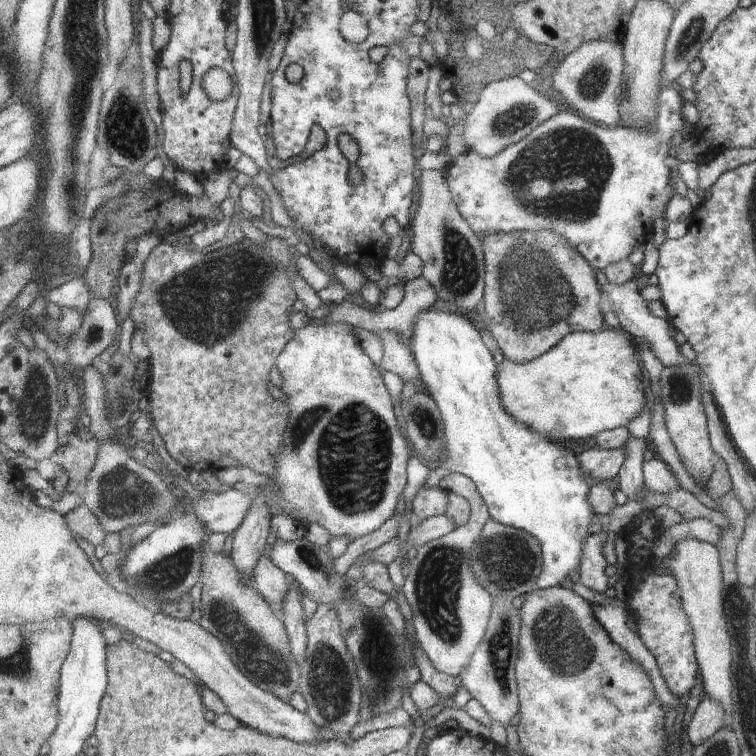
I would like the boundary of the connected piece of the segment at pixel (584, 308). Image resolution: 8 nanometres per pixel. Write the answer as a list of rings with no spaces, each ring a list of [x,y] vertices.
[[[538,230],[538,232],[510,232],[510,234],[486,234],[486,236],[479,236],[482,242],[482,252],[484,252],[485,260],[485,278],[484,278],[484,292],[481,303],[480,317],[484,320],[485,328],[494,336],[498,342],[503,356],[512,362],[528,362],[534,360],[538,356],[543,356],[548,351],[552,351],[564,339],[564,336],[571,334],[574,330],[582,330],[582,326],[596,326],[596,332],[602,330],[604,326],[604,316],[600,312],[600,288],[596,282],[596,274],[592,270],[592,265],[588,264],[587,260],[579,252],[576,252],[568,240],[562,234],[550,232],[550,230]]]

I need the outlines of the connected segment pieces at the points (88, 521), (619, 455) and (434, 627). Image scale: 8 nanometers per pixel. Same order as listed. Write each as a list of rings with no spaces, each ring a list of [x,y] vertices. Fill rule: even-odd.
[[[80,505],[65,515],[68,520],[68,526],[73,530],[74,534],[82,540],[87,540],[94,546],[104,544],[108,532],[104,528],[104,524],[100,522],[100,518],[90,510],[88,505]]]
[[[595,446],[576,454],[575,457],[580,462],[580,466],[584,468],[586,476],[590,476],[592,480],[604,482],[604,480],[617,477],[624,464],[624,456],[626,452],[622,449],[606,450]]]
[[[449,473],[438,486],[446,492],[460,494],[470,504],[468,520],[452,532],[416,549],[416,556],[406,562],[408,574],[401,590],[412,610],[412,626],[419,646],[438,672],[460,677],[480,647],[491,620],[495,599],[479,585],[472,574],[470,560],[472,544],[480,538],[480,531],[491,518],[487,503],[480,496],[473,480],[461,473]]]

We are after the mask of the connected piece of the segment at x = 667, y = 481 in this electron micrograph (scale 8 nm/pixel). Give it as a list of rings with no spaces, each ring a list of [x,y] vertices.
[[[659,456],[647,457],[644,460],[642,474],[646,488],[652,492],[670,494],[670,492],[681,488],[671,467],[664,463]]]

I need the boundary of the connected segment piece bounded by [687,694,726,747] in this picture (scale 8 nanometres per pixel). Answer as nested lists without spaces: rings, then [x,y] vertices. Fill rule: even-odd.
[[[702,694],[691,722],[687,726],[687,734],[692,745],[698,746],[708,740],[716,731],[723,727],[726,712],[724,708],[712,700],[710,696]]]

